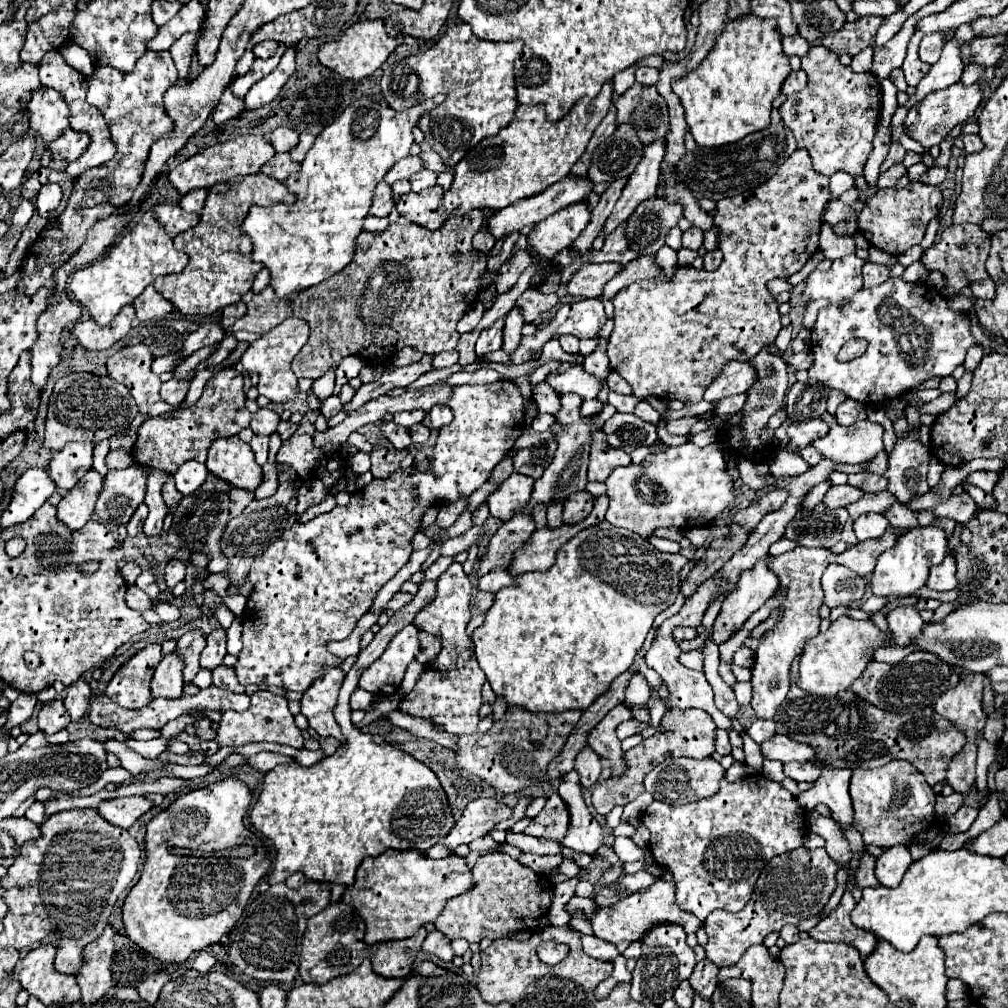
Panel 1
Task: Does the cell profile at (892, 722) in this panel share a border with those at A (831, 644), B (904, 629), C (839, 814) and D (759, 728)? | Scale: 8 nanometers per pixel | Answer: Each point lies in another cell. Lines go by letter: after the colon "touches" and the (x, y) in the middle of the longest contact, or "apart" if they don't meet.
A: touches (818, 694)
B: apart
C: touches (836, 767)
D: touches (776, 725)

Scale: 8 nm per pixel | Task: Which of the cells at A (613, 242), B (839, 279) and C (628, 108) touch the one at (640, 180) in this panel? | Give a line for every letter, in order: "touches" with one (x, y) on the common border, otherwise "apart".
A: touches (614, 230)
B: apart
C: touches (654, 142)

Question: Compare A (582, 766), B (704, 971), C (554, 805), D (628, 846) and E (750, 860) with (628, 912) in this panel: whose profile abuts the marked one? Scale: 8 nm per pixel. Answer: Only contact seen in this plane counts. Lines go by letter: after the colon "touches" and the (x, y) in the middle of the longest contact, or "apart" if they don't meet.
A: apart
B: apart
C: apart
D: apart
E: touches (681, 908)

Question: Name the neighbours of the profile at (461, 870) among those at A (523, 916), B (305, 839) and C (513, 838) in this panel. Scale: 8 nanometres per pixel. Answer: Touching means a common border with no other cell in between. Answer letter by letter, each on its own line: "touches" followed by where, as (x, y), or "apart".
A: touches (457, 895)
B: touches (379, 854)
C: apart

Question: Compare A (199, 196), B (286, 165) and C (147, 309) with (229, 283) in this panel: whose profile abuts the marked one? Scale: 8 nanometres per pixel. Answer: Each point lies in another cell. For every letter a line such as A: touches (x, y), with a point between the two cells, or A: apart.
A: touches (204, 202)
B: touches (265, 174)
C: touches (163, 296)

